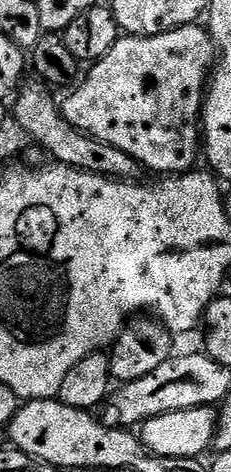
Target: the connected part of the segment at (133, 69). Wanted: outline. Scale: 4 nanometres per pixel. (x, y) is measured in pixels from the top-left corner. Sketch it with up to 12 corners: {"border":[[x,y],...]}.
{"border":[[207,28],[124,35],[62,101],[156,175],[202,153]]}

